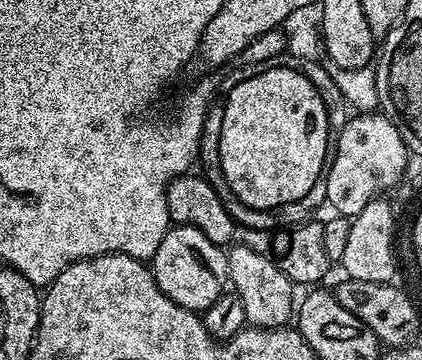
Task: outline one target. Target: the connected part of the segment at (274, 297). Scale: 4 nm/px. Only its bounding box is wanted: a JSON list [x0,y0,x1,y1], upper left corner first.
[227,244,294,330]

